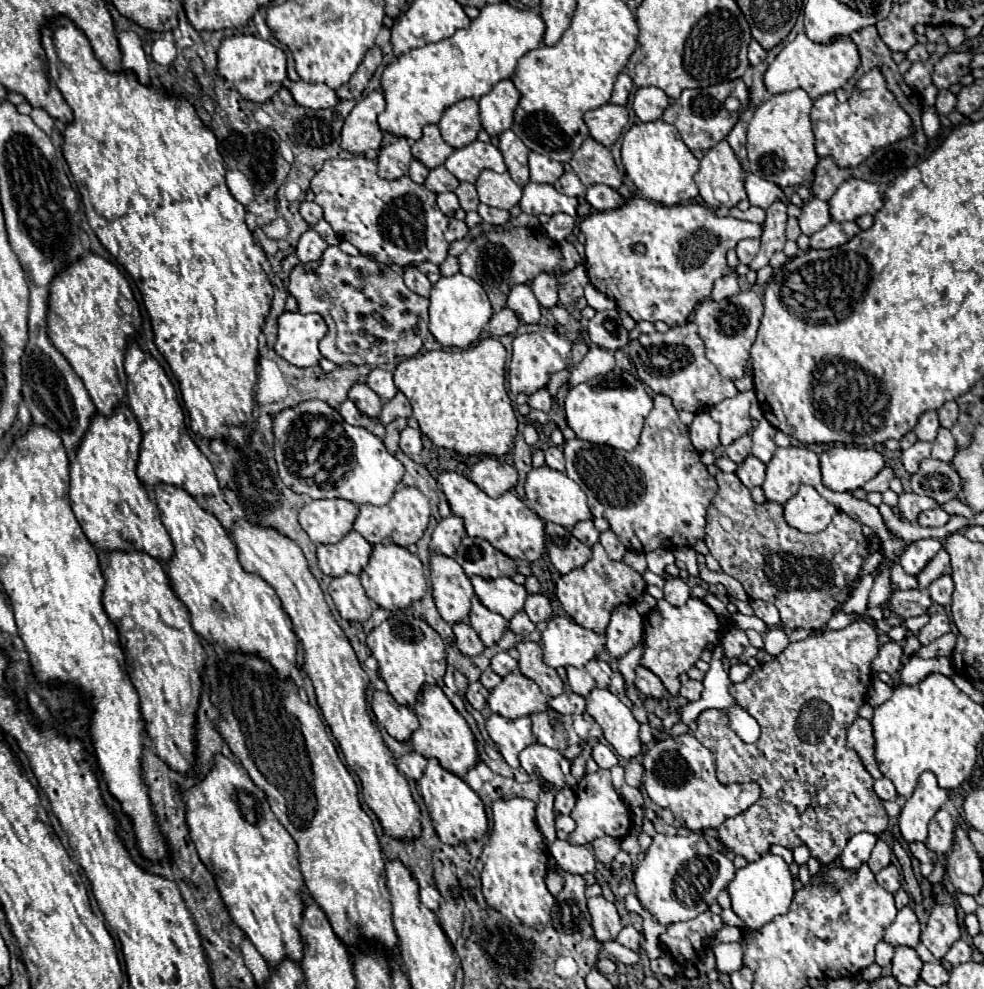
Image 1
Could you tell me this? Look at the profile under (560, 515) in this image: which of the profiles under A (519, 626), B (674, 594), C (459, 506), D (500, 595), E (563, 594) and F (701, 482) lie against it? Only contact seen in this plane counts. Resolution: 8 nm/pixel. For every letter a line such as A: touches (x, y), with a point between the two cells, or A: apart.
A: apart
B: apart
C: touches (539, 516)
D: apart
E: apart
F: touches (582, 490)

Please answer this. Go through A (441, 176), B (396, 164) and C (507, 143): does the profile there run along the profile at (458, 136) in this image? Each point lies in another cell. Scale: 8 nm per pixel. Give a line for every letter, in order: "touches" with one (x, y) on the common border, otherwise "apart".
A: apart
B: apart
C: apart

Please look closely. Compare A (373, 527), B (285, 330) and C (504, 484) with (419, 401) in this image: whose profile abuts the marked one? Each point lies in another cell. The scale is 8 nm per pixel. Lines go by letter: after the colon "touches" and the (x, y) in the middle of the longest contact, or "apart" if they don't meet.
A: apart
B: apart
C: touches (492, 456)

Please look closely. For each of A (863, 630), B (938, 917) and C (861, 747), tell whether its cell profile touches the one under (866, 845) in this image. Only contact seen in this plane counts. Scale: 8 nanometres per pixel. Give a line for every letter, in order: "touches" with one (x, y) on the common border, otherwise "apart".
A: touches (851, 837)
B: apart
C: apart

